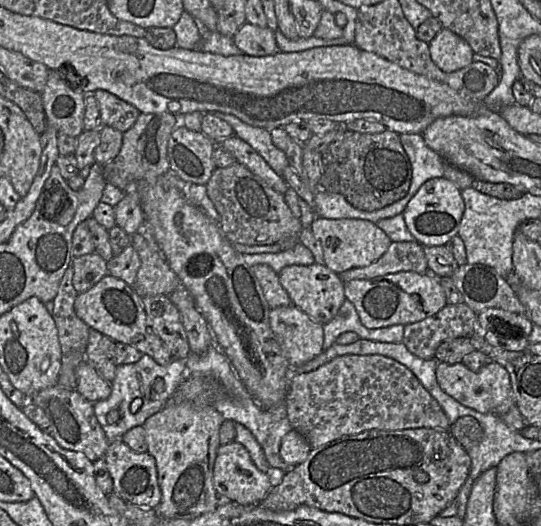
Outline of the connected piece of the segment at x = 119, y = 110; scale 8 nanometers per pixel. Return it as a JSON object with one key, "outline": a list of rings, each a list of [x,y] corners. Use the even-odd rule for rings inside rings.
{"outline":[[[103,89],[96,90],[93,96],[97,100],[103,126],[110,126],[124,133],[134,125],[141,113],[130,103]]]}

